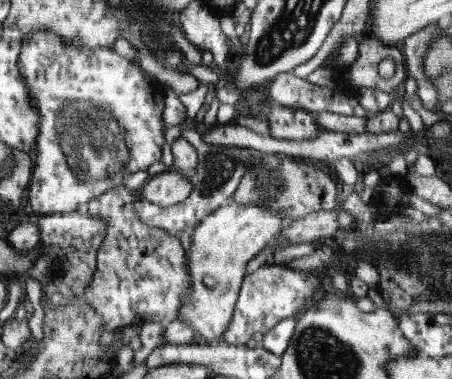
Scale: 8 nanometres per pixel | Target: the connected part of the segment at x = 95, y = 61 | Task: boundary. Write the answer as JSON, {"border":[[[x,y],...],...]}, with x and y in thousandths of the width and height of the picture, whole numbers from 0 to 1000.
{"border":[[[80,82],[64,90],[64,108],[58,108],[49,142],[44,142],[46,185],[55,193],[55,230],[71,248],[73,269],[80,269],[82,290],[91,298],[91,354],[80,380],[73,406],[73,451],[69,475],[58,501],[66,544],[75,559],[97,567],[137,567],[142,562],[164,562],[184,554],[208,522],[221,520],[237,501],[250,499],[270,483],[283,459],[296,459],[305,449],[323,449],[336,427],[350,427],[358,412],[358,385],[363,385],[363,296],[365,269],[361,261],[363,227],[334,219],[321,201],[321,190],[301,161],[283,158],[257,140],[250,127],[208,129],[206,135],[184,135],[164,113],[144,108],[133,92],[115,82]]]}

